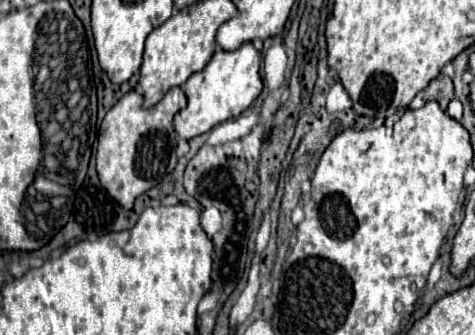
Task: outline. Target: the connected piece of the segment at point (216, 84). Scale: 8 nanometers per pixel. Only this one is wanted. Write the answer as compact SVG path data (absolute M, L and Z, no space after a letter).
M250 41L242 43L242 47L238 47L236 51L216 49L208 65L202 71L192 73L192 77L182 85L182 91L188 97L188 105L174 117L174 127L178 135L184 139L192 139L210 131L220 121L236 117L244 109L248 109L262 91L260 61L262 55L254 49Z

